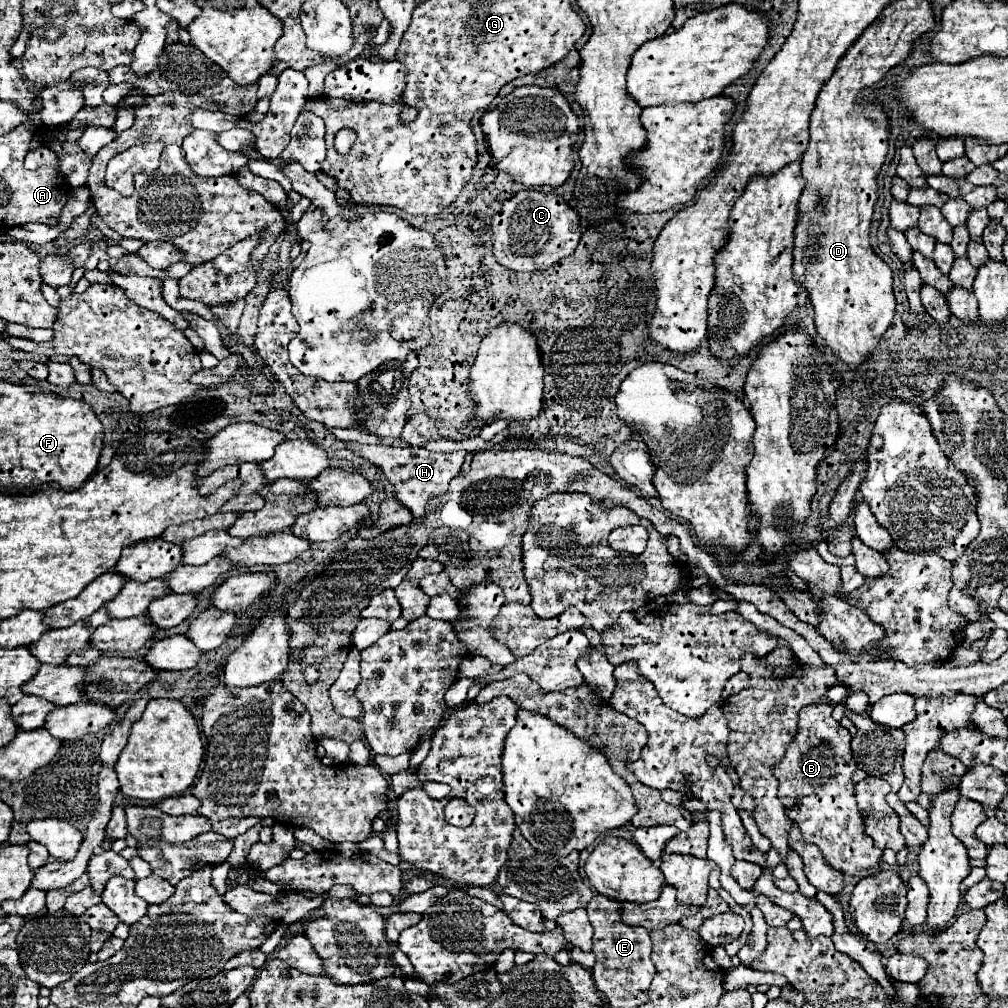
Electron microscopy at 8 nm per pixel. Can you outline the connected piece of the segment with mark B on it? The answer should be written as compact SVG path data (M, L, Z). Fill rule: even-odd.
M812 704L800 710L798 732L788 744L784 758L774 766L780 782L778 796L786 816L798 824L802 838L820 848L824 858L842 874L858 874L876 868L882 850L864 836L864 822L856 806L852 774L856 764L850 752L850 732L832 718L830 704Z

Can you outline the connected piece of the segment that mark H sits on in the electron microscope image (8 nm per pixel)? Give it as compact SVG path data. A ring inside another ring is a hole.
M346 442L346 448L384 472L388 482L396 488L396 498L412 510L414 518L424 516L424 506L430 498L448 492L448 484L460 472L466 456L464 450L444 454L444 452L432 452L426 448L412 448L412 446L386 446L386 444L368 446L358 442Z

